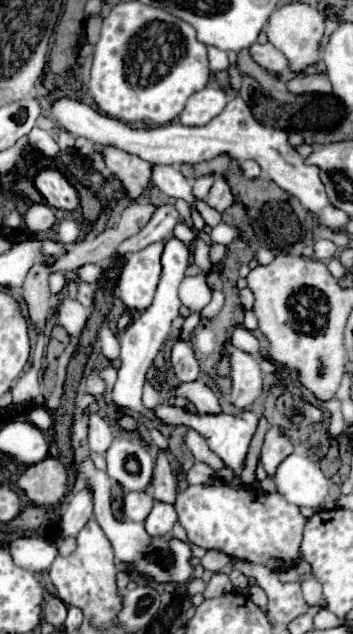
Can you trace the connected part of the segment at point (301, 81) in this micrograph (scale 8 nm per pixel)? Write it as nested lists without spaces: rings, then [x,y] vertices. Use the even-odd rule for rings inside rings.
[[[305,75],[295,77],[287,83],[287,91],[293,95],[301,93],[331,93],[331,83],[325,75]]]

